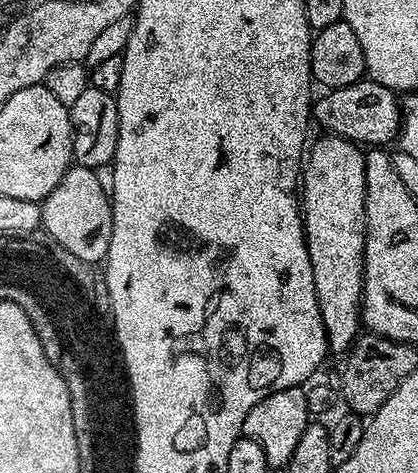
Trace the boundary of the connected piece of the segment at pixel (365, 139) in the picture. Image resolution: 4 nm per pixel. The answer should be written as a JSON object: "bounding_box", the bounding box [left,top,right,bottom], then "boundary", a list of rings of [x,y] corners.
{"bounding_box":[312,78,402,146],"boundary":[[[363,78],[352,86],[331,88],[313,101],[312,120],[331,136],[342,136],[359,146],[390,146],[402,130],[402,105],[399,97],[388,86]]]}

